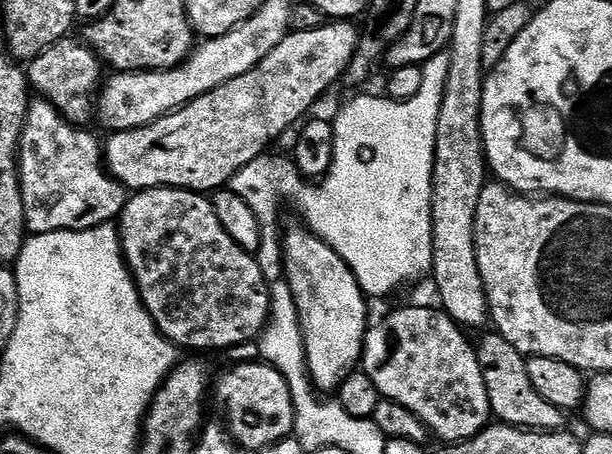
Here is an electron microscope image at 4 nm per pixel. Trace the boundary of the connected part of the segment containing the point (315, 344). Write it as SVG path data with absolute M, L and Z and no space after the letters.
M306 226L291 227L281 235L283 275L293 289L293 297L303 326L307 373L316 392L338 392L351 371L363 358L363 338L367 335L368 296L363 294L347 262L324 239Z

